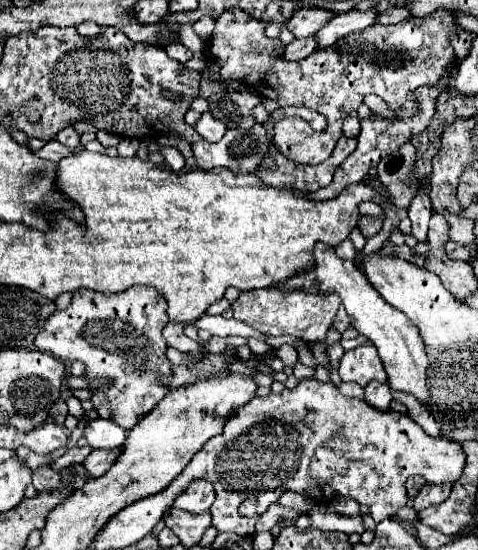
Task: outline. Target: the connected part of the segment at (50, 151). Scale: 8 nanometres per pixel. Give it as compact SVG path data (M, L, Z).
M50 140L44 148L40 148L40 150L32 150L38 158L42 158L42 160L50 160L50 162L58 162L60 158L64 158L64 156L68 156L68 154L74 154L76 150L68 150L66 146L62 146L60 142L56 142L56 140Z

